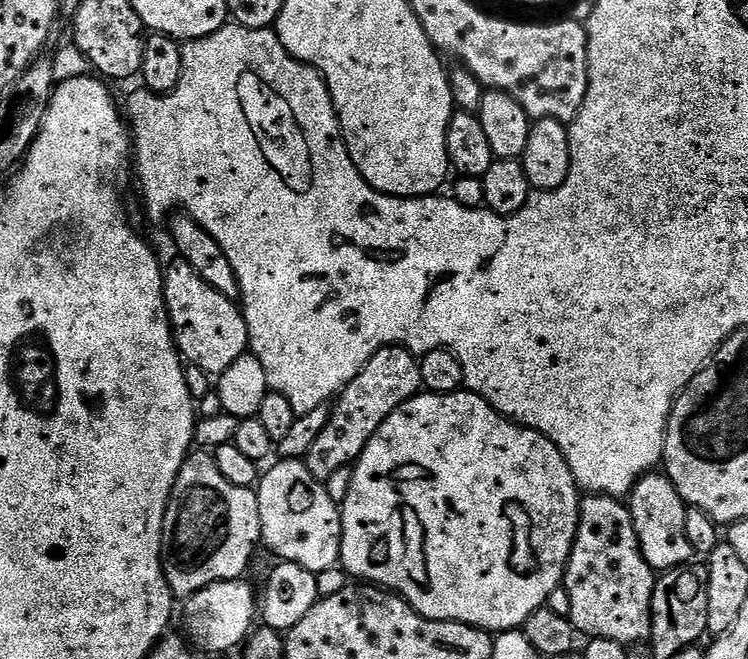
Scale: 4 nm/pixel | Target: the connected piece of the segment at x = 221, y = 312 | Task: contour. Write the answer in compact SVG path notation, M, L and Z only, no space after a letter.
M176 258L172 265L164 268L164 301L168 307L168 320L172 323L172 336L176 340L177 349L188 364L206 370L208 375L218 378L231 364L238 362L238 358L249 351L248 327L244 321L244 313L238 307L236 300L226 298L214 290L206 282L202 282L200 275L190 266L190 262Z

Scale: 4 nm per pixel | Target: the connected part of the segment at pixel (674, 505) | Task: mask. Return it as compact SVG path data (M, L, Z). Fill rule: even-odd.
M667 475L643 476L632 488L632 494L627 497L626 503L632 515L634 530L638 534L640 552L653 572L668 573L685 564L693 563L694 553L690 546L690 538L686 538L686 514L689 505L685 504Z

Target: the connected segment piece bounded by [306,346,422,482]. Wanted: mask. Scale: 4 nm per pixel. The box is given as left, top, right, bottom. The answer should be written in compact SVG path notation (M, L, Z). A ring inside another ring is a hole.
M399 346L380 348L366 367L345 386L344 391L335 397L330 422L322 426L322 434L318 434L318 438L314 438L306 450L310 474L314 474L318 481L328 482L339 468L347 469L359 460L370 438L374 438L378 426L382 426L382 422L386 422L394 410L411 400L421 388L420 362L413 353Z

